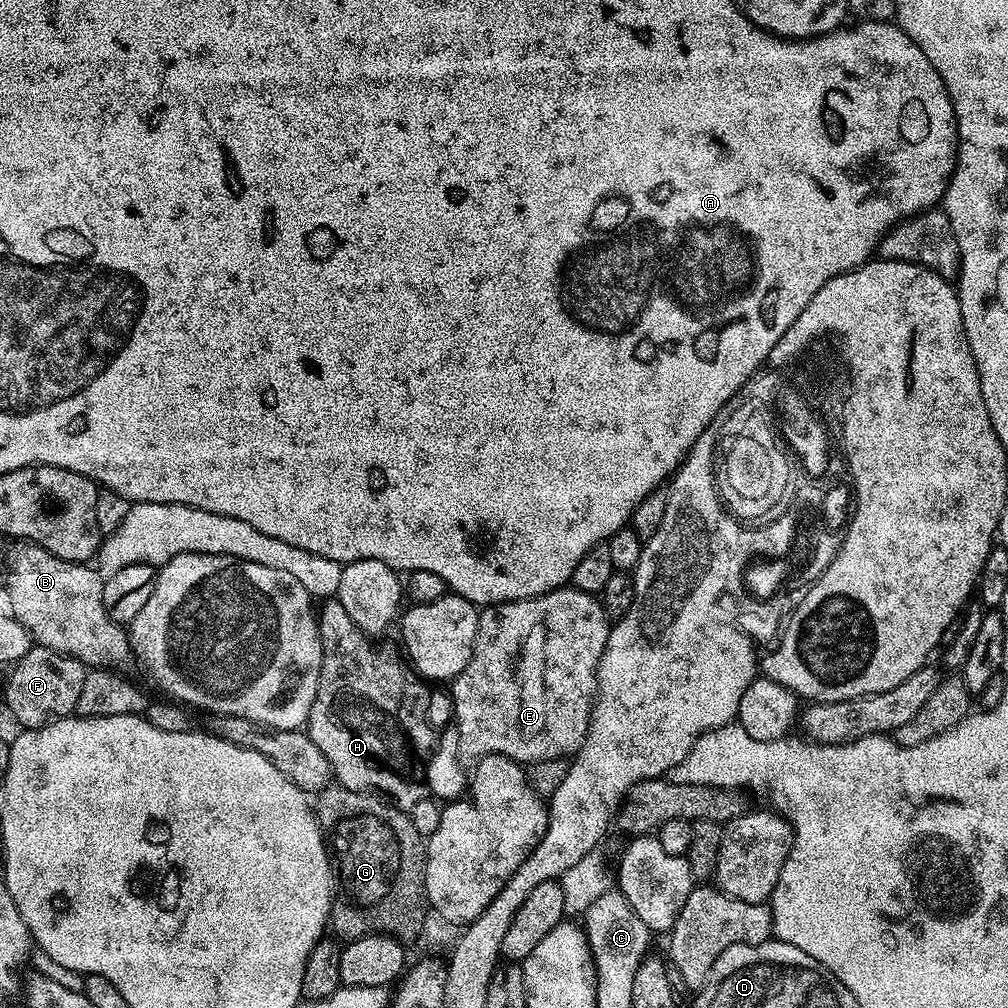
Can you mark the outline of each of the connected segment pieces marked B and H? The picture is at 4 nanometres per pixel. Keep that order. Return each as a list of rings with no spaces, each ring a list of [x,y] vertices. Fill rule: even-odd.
[[[31,542],[14,546],[8,554],[9,611],[26,626],[33,641],[39,647],[73,657],[88,668],[116,668],[126,661],[132,644],[127,631],[106,614],[101,573],[85,563],[60,559]]]
[[[336,598],[325,599],[323,604],[324,609],[318,612],[318,623],[324,657],[316,701],[308,715],[306,733],[329,760],[332,775],[339,787],[375,794],[401,810],[411,810],[426,796],[425,776],[437,745],[437,729],[433,729],[431,719],[422,722],[416,716],[416,720],[400,720],[404,724],[404,738],[410,740],[406,744],[408,750],[404,748],[404,738],[400,740],[394,732],[396,720],[392,714],[388,714],[388,710],[376,710],[374,706],[374,684],[366,680],[366,676],[372,676],[372,670],[368,656],[370,650],[366,650],[366,642],[362,642],[365,634],[358,634],[358,625],[346,614]],[[358,670],[364,674],[364,680],[358,678]]]

